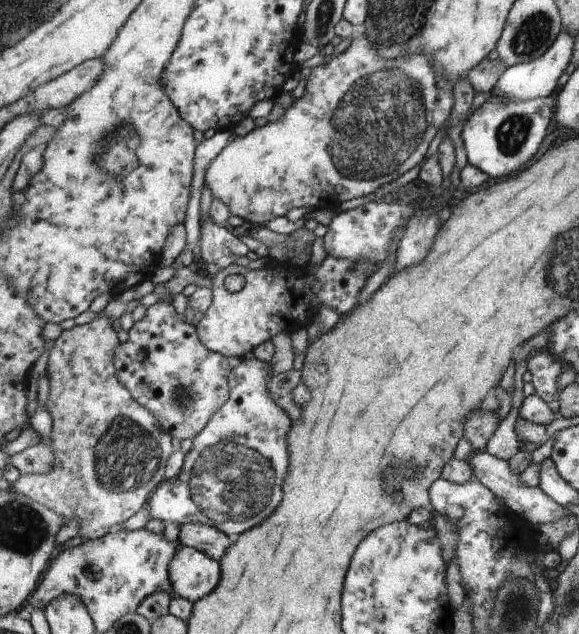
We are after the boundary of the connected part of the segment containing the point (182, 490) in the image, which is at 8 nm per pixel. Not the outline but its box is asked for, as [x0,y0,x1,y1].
[146,359,294,538]

